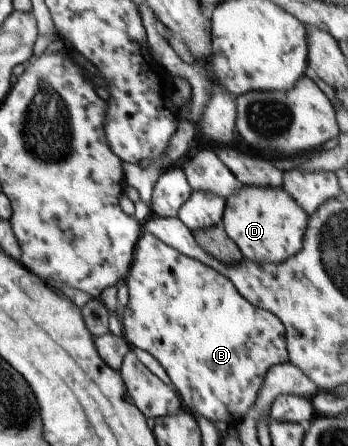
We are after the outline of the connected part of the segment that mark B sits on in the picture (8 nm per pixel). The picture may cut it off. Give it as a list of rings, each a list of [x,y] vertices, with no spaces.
[[[143,232],[135,245],[134,259],[132,260],[128,276],[125,278],[125,283],[128,286],[129,300],[125,310],[123,310],[122,327],[131,348],[141,348],[141,350],[149,352],[151,356],[154,356],[161,363],[171,382],[175,384],[181,403],[183,403],[187,410],[191,410],[190,412],[196,411],[213,422],[223,420],[227,428],[235,428],[245,416],[248,408],[253,406],[266,372],[274,364],[288,361],[284,324],[274,314],[253,306],[246,298],[243,298],[243,295],[239,294],[234,284],[225,275],[207,266],[205,263],[199,262],[196,258],[181,254],[178,250],[171,248],[171,246],[149,233]]]

